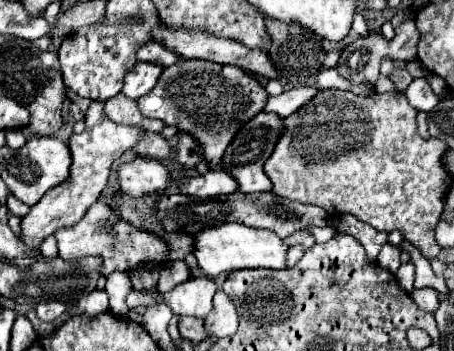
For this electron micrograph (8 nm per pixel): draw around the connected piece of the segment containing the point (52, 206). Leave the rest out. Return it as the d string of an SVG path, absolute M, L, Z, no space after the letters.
M92 103L88 113L86 113L86 129L80 135L72 135L70 137L70 151L72 151L72 171L70 171L70 181L66 181L66 185L58 185L58 189L46 193L46 197L42 197L42 201L38 201L38 205L34 205L30 209L30 213L26 217L22 217L22 233L20 239L22 243L34 251L40 253L40 243L48 237L54 235L58 229L64 227L72 227L74 223L78 223L78 219L84 217L86 209L98 201L102 189L108 183L110 171L112 171L112 163L128 149L132 149L138 139L142 137L140 127L128 127L128 125L116 125L110 119L104 117L102 113L102 105L100 103Z

